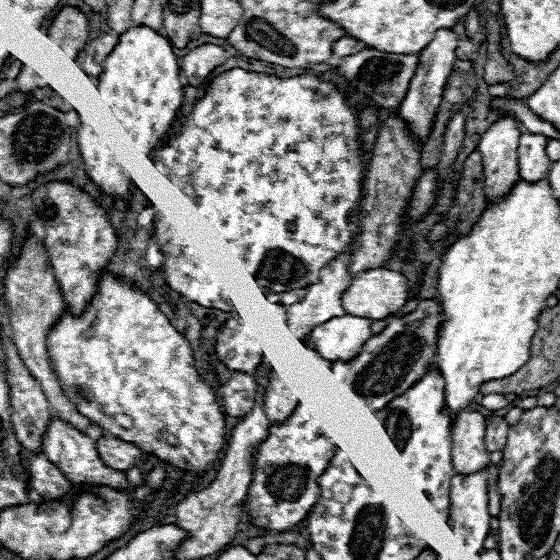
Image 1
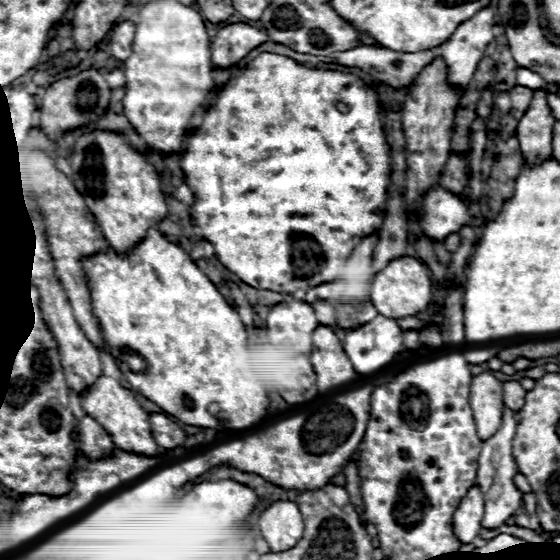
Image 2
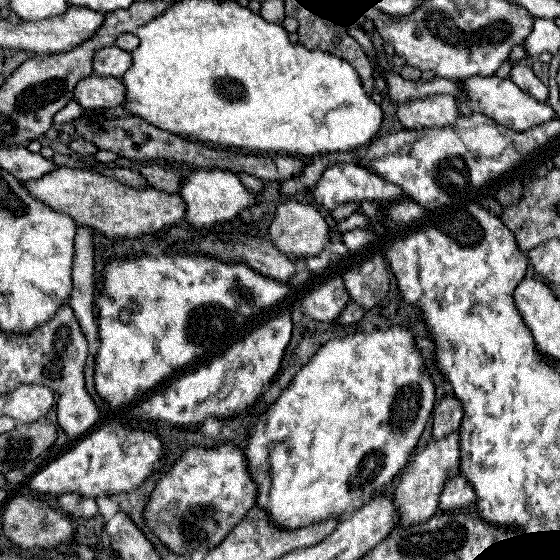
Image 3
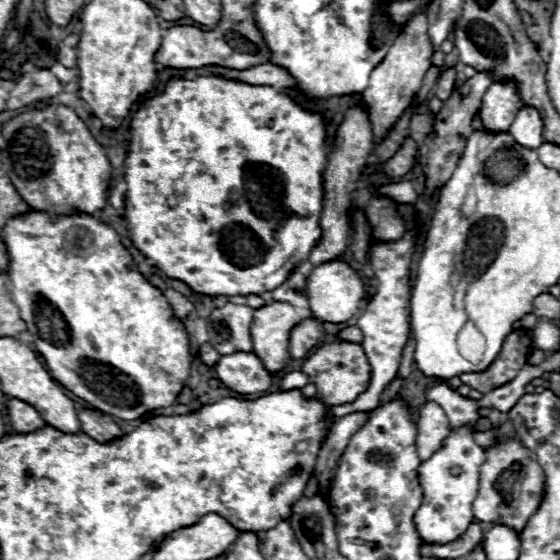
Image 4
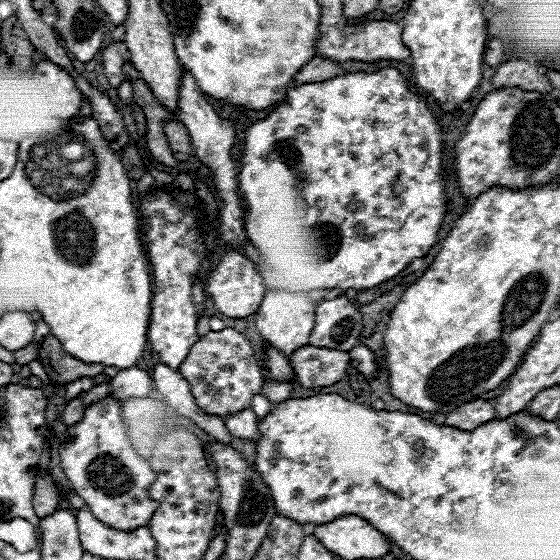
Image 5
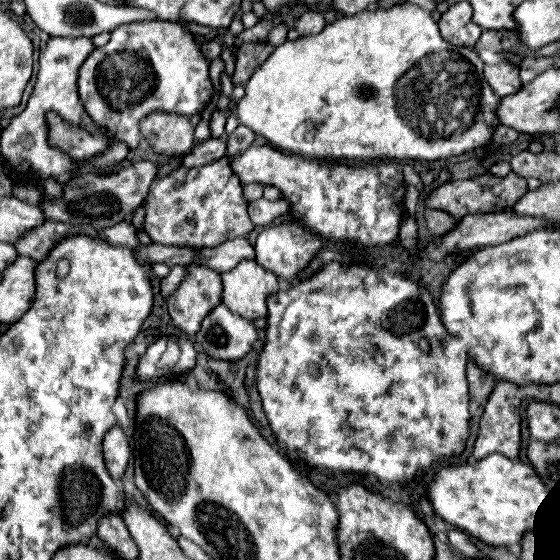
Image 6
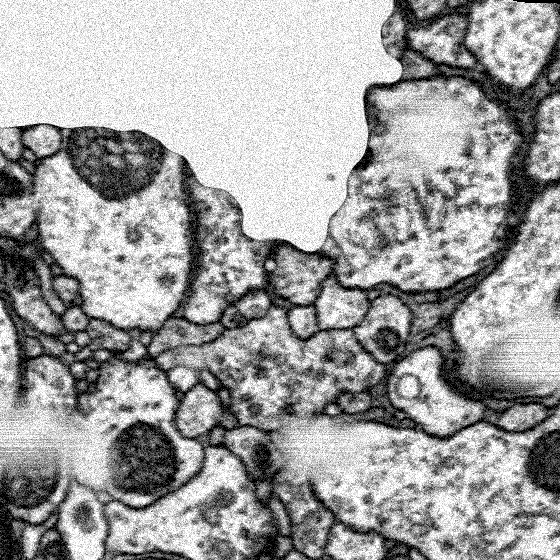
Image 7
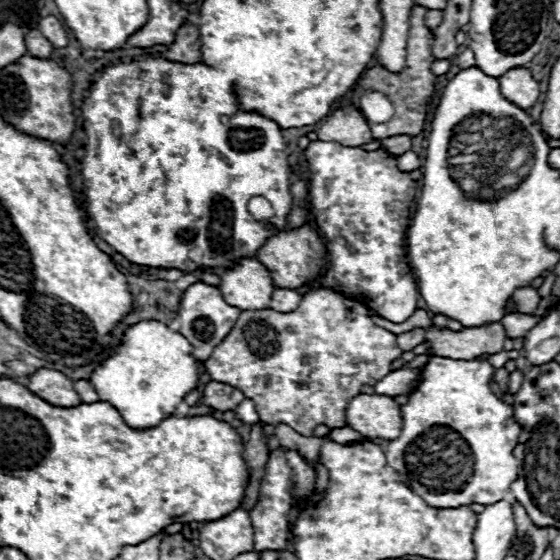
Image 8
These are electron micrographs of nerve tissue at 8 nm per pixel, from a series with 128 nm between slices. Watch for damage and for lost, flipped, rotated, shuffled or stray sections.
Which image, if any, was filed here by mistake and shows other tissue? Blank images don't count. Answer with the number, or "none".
none

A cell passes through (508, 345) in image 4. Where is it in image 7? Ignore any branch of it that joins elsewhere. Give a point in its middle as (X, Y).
(102, 337)

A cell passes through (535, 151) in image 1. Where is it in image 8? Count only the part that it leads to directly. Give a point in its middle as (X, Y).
(520, 87)

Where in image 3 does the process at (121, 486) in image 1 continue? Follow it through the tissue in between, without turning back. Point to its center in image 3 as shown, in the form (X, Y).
(418, 495)

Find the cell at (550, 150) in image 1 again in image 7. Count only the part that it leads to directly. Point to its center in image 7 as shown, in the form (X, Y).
(44, 140)

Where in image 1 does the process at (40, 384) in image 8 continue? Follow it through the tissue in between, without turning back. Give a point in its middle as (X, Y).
(120, 455)

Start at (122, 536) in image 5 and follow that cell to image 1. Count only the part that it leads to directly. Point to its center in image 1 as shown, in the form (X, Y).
(470, 516)

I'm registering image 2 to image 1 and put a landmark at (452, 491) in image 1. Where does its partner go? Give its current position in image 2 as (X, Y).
(479, 460)

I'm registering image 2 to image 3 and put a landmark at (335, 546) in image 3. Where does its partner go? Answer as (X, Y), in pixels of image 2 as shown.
(44, 290)

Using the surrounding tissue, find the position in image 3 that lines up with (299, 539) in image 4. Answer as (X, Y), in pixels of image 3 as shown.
(521, 207)

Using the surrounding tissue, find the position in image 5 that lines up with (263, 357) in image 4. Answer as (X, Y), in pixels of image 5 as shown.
(296, 357)

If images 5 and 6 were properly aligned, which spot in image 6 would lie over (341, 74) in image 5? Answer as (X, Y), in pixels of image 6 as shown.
(468, 383)

